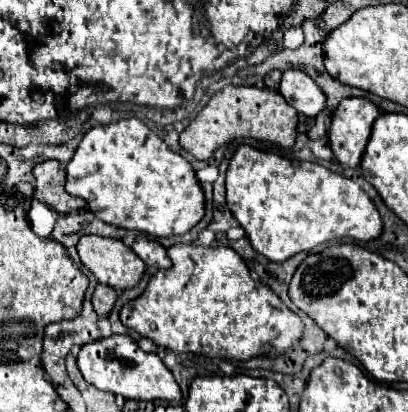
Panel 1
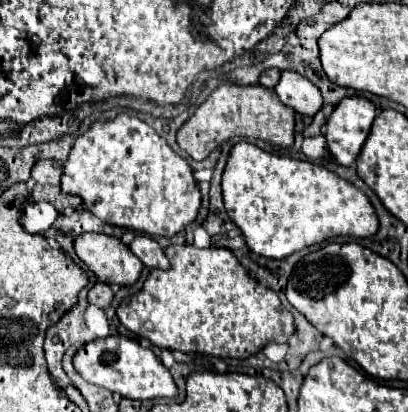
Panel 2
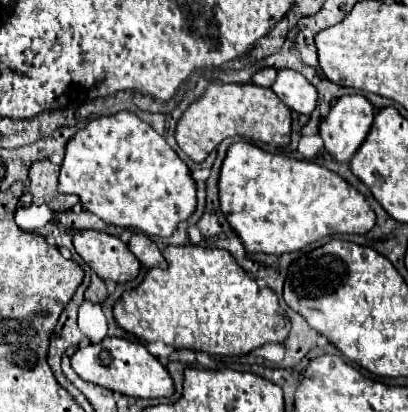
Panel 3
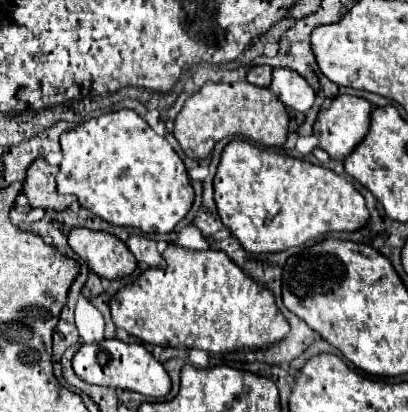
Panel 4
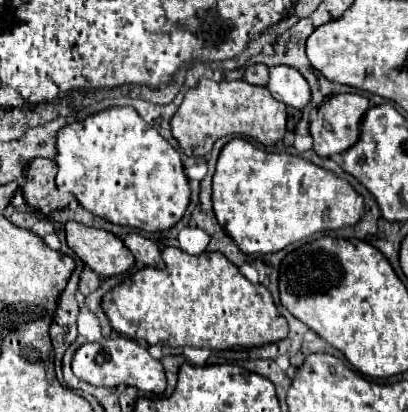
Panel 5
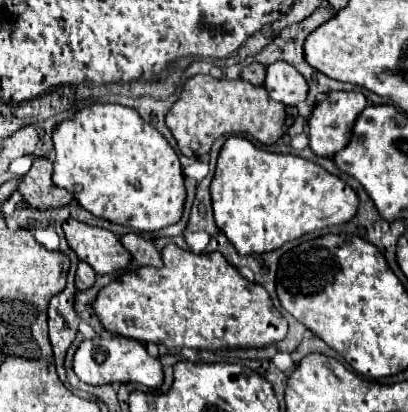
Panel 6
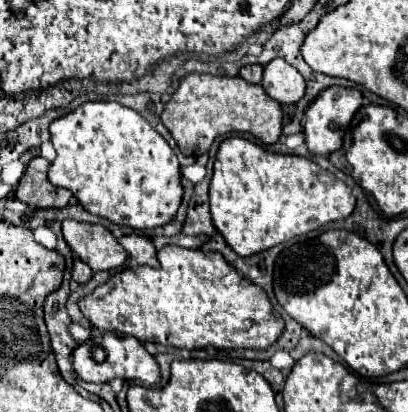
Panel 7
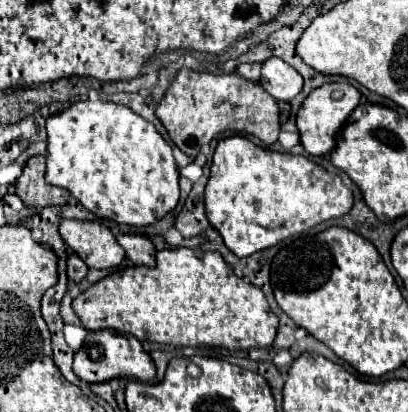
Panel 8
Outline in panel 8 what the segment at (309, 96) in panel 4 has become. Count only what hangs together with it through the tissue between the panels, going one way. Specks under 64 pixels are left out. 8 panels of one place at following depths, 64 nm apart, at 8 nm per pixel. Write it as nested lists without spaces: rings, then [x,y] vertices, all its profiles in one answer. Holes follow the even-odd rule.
[[[270,58],[262,64],[260,86],[276,100],[290,102],[302,90],[302,76],[284,60]]]

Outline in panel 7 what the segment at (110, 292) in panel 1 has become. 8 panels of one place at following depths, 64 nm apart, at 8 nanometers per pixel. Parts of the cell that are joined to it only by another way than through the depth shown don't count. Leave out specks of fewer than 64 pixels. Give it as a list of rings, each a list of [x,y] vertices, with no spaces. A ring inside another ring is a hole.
[[[80,258],[74,260],[74,270],[72,270],[72,278],[78,284],[86,284],[92,278],[92,268],[88,264],[84,264]]]

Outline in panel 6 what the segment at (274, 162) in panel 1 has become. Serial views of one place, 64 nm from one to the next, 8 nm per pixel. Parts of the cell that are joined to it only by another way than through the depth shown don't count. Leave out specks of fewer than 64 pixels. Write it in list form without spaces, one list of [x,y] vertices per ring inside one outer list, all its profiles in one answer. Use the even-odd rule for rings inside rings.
[[[230,136],[220,150],[216,172],[212,178],[212,204],[214,204],[214,220],[234,244],[240,256],[246,254],[264,254],[278,250],[290,240],[296,240],[304,234],[346,224],[354,218],[358,210],[358,196],[356,192],[338,176],[326,172],[322,166],[304,160],[292,154],[274,154],[260,150],[250,140],[240,136]]]

